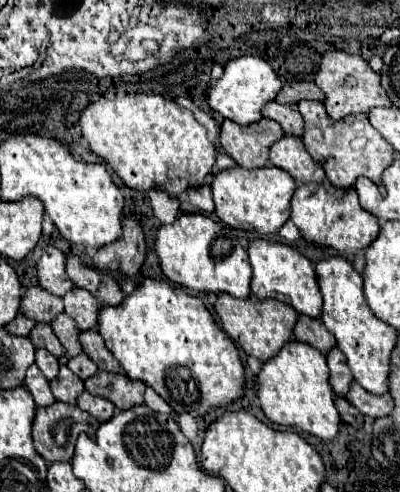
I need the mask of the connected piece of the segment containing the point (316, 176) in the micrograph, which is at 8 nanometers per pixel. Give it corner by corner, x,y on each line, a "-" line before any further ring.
284,136
284,140
276,142
270,152
270,164
286,170
292,178
296,178
296,184
324,182
324,170
320,164
314,164
302,144
302,138

